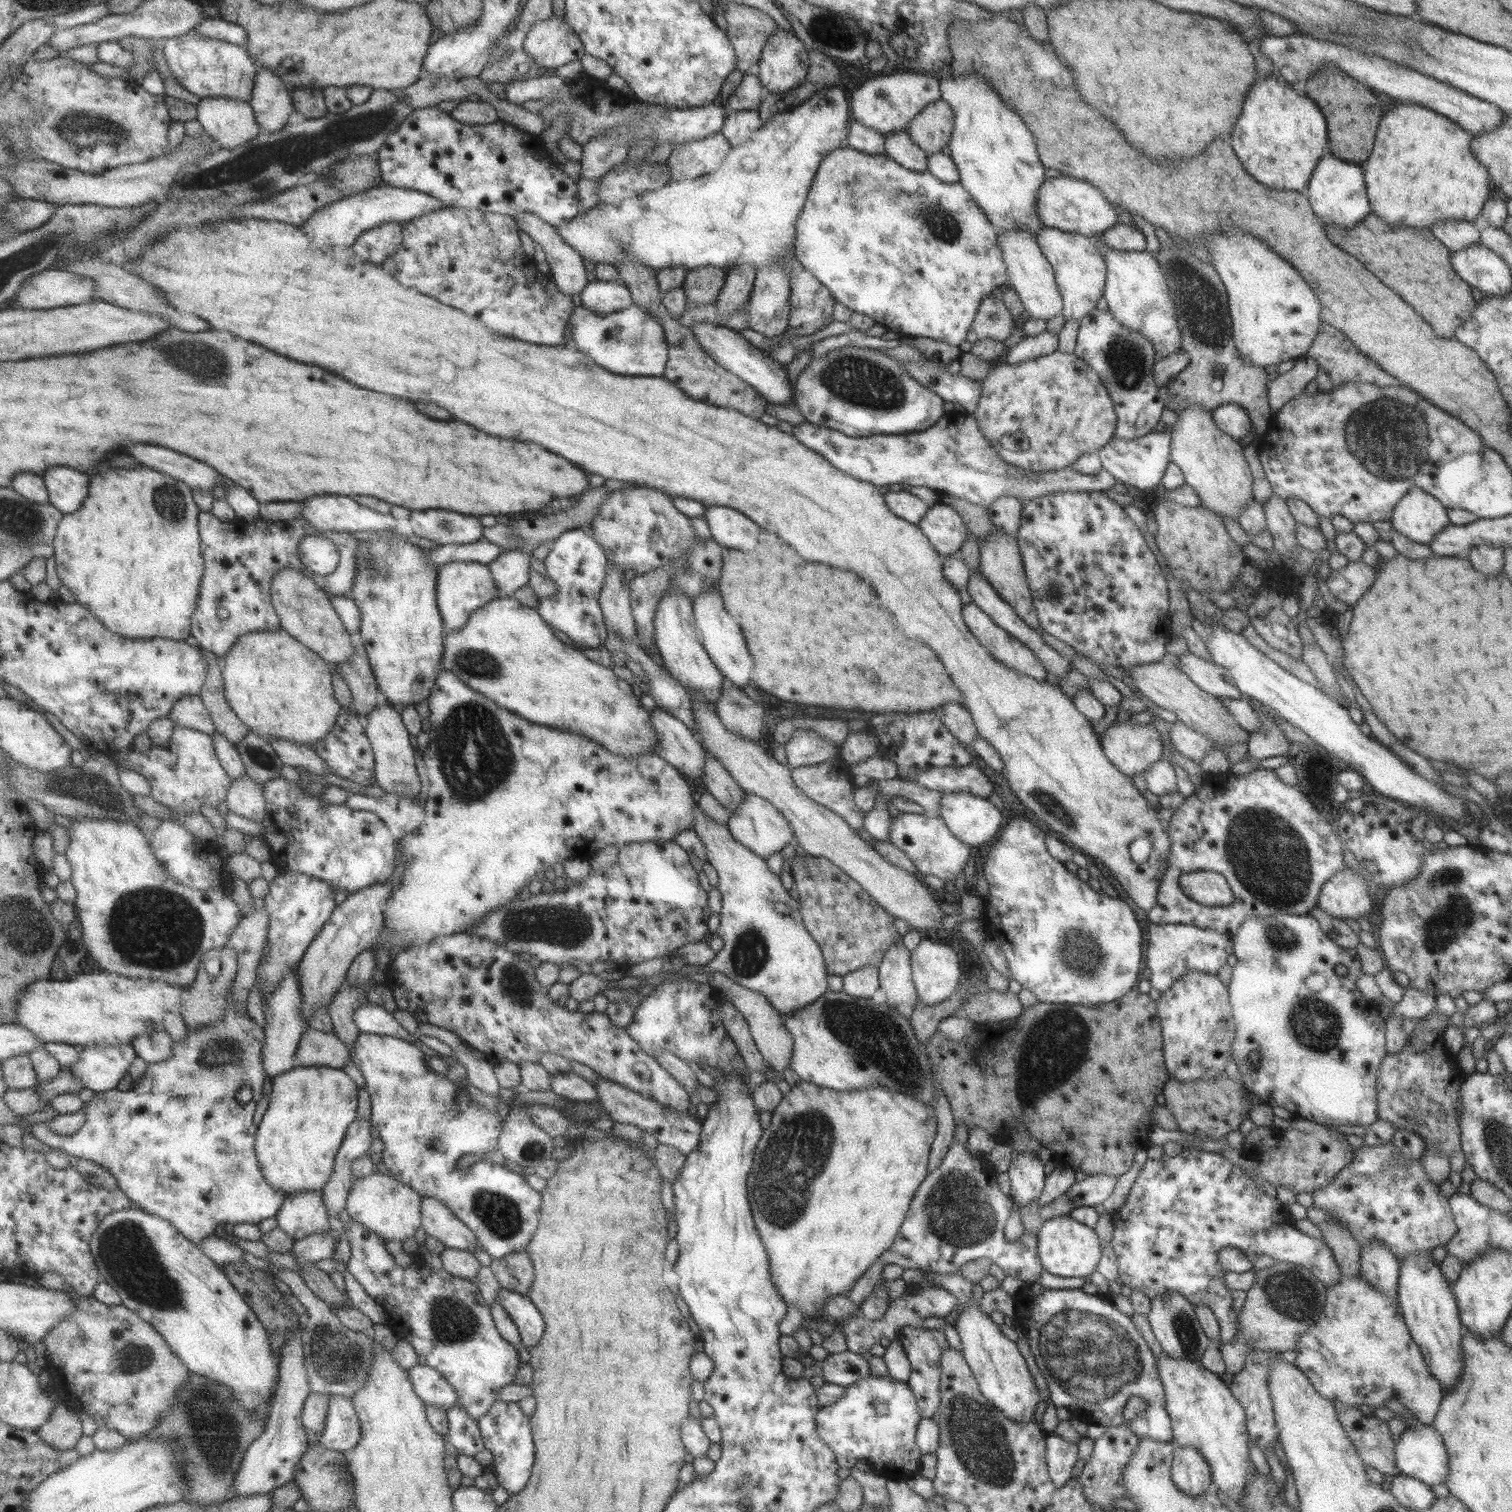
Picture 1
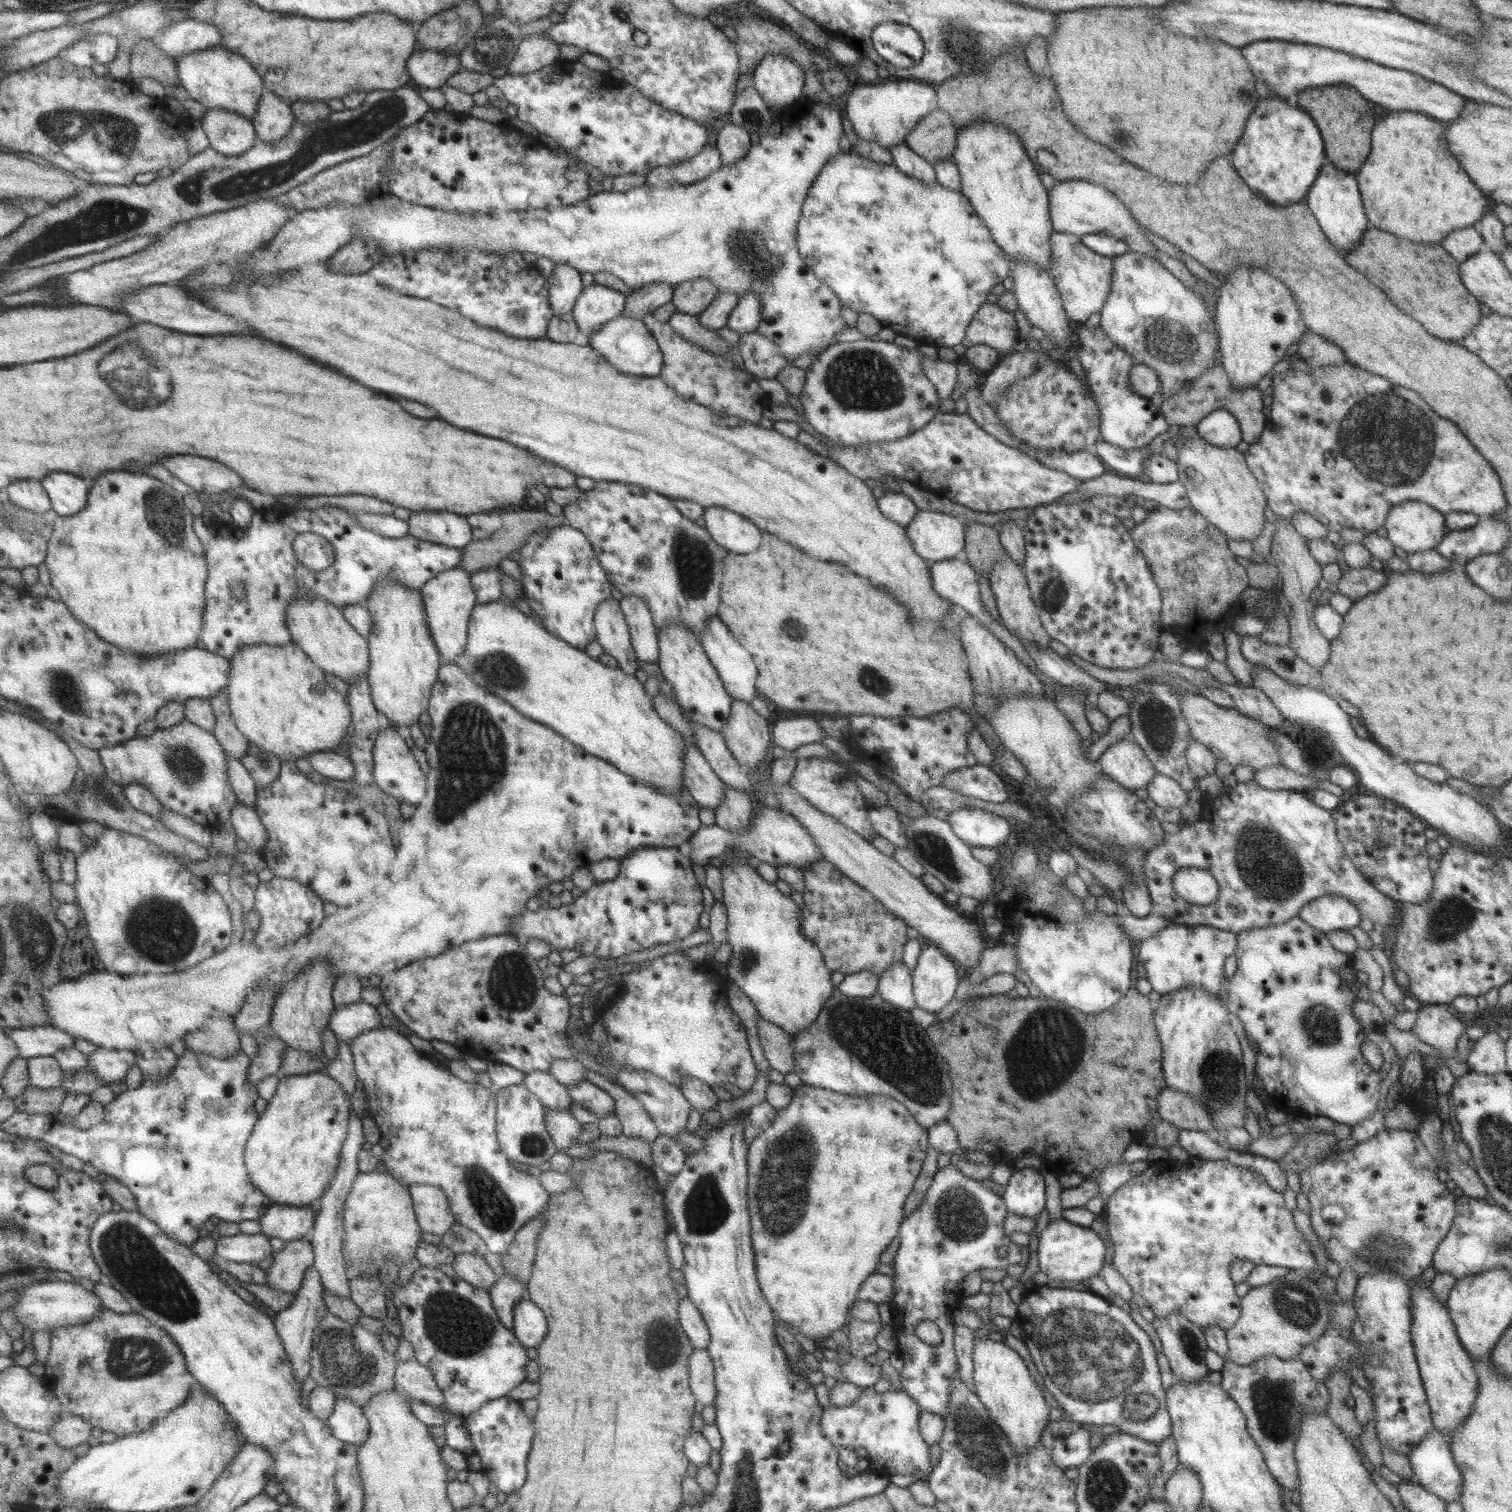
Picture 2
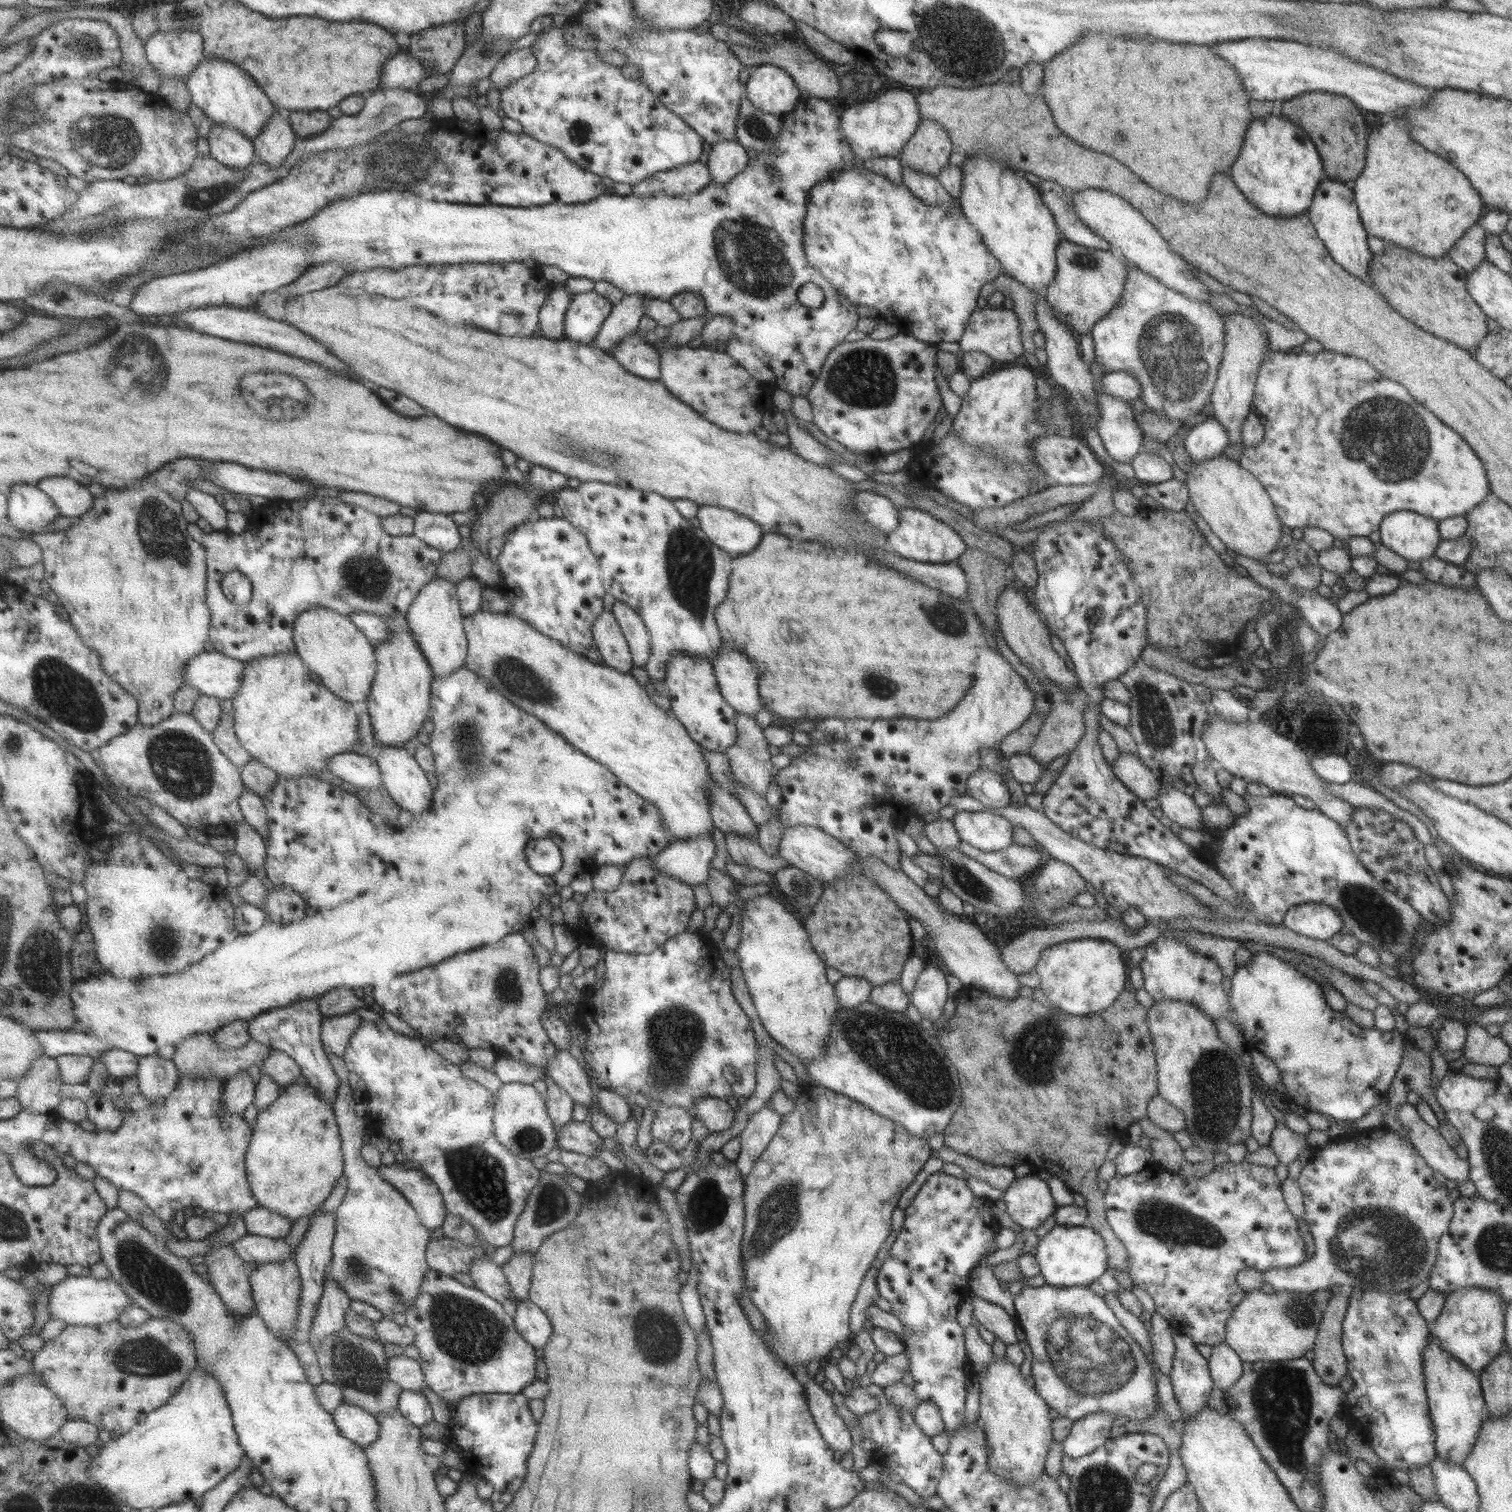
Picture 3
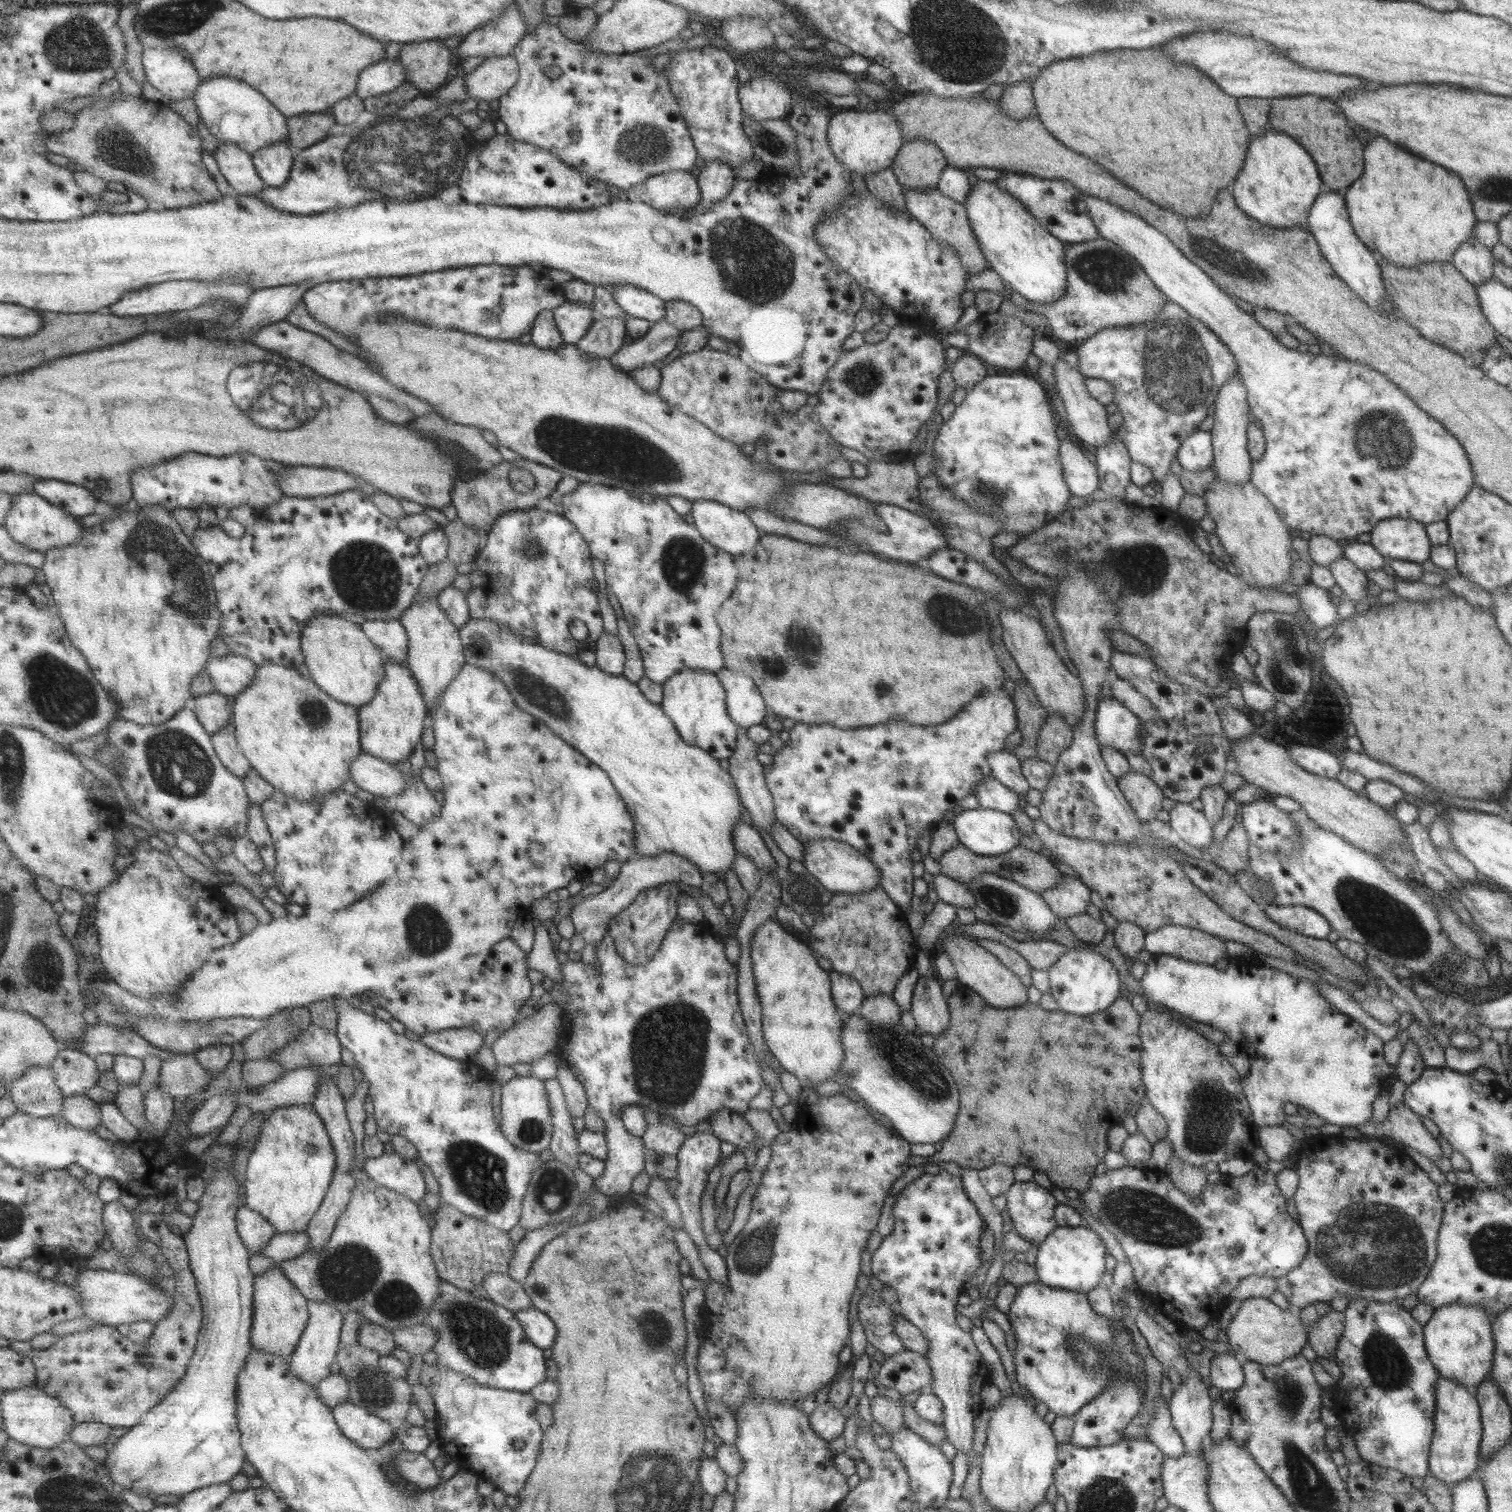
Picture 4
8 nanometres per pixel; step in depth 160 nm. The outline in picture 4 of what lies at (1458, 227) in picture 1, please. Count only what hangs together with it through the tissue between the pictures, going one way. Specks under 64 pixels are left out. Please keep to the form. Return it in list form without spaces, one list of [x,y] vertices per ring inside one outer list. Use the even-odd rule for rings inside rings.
[[[1469,238],[1457,247],[1450,262],[1461,277],[1475,287],[1493,279],[1491,259],[1490,249]]]

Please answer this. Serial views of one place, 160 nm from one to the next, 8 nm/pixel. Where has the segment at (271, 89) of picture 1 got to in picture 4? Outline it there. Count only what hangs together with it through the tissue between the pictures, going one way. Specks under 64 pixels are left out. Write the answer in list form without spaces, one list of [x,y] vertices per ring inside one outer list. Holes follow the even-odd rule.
[[[289,140],[266,146],[253,154],[259,174],[267,187],[285,186],[295,164],[295,147]]]

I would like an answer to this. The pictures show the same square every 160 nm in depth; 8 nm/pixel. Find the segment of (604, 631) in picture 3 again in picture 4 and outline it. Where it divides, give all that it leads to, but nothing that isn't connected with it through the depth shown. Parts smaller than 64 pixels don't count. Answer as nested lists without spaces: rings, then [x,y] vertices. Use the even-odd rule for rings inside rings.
[[[601,633],[594,650],[595,666],[607,674],[620,675],[623,670],[625,653],[620,639],[609,633]]]

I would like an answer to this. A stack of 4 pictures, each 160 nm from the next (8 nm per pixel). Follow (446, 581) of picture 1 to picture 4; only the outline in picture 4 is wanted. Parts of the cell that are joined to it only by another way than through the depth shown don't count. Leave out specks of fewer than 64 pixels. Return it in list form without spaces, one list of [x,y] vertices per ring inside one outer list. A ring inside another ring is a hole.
[[[439,594],[415,603],[406,609],[401,622],[405,625],[410,638],[410,653],[406,664],[417,679],[425,702],[429,705],[432,718],[433,709],[443,697],[443,693],[451,687],[457,679],[461,669],[468,663],[465,656],[465,647],[460,635],[460,628],[451,620],[440,607]]]

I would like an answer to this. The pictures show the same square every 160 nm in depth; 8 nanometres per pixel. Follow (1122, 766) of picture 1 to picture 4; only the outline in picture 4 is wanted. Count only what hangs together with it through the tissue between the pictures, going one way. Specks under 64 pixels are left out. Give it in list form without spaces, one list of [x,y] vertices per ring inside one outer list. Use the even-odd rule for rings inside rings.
[[[1130,770],[1117,778],[1116,783],[1130,809],[1141,823],[1148,824],[1155,819],[1157,812],[1162,809],[1161,802],[1164,794],[1150,777]]]

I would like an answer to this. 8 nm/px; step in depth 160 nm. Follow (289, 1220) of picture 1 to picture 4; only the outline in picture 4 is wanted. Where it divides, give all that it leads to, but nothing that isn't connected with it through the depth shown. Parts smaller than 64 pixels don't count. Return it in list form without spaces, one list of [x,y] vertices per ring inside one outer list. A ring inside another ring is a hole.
[[[243,1206],[238,1210],[239,1235],[252,1254],[259,1254],[277,1234],[277,1229],[257,1211]]]

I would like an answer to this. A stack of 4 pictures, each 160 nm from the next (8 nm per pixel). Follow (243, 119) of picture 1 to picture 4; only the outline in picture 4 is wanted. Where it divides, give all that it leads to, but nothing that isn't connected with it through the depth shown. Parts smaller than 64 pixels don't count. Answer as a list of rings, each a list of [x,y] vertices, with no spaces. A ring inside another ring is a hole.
[[[223,142],[213,156],[229,183],[230,192],[256,196],[267,187],[257,170],[253,155],[243,147]]]

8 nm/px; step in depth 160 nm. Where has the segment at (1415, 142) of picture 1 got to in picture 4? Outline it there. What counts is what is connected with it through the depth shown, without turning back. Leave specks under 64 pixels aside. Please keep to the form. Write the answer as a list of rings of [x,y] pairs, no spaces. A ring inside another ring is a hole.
[[[1375,138],[1373,142],[1369,142],[1362,150],[1362,157],[1363,172],[1346,188],[1343,195],[1349,225],[1357,239],[1372,251],[1374,256],[1405,269],[1425,263],[1450,262],[1457,247],[1472,237],[1476,224],[1473,205],[1469,206],[1469,198],[1465,188],[1461,186],[1461,180],[1441,166],[1403,152],[1385,138]]]

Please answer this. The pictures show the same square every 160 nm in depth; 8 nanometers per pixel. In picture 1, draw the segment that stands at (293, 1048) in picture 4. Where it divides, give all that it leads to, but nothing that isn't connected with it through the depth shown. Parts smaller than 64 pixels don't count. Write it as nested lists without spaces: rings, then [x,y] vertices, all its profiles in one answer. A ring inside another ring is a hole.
[[[365,1003],[354,1012],[353,1018],[361,1032],[398,1036],[425,1047],[419,1040],[417,1033],[413,1034],[409,1033],[409,1030],[405,1030],[395,1020],[393,1012],[389,1012],[381,1005]]]

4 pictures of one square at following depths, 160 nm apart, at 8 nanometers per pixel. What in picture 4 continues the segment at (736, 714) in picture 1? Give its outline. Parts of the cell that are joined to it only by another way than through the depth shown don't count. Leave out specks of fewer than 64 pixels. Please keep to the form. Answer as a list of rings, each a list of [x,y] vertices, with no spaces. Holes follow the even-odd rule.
[[[739,727],[734,752],[729,756],[729,759],[727,759],[727,769],[738,790],[741,799],[740,804],[745,807],[745,811],[751,815],[751,826],[757,831],[762,830],[771,835],[771,825],[773,825],[773,820],[775,820],[773,812],[774,804],[771,793],[765,786],[763,766],[756,760],[757,752],[759,752],[758,747],[759,745],[755,745],[753,741],[749,741],[746,730]]]

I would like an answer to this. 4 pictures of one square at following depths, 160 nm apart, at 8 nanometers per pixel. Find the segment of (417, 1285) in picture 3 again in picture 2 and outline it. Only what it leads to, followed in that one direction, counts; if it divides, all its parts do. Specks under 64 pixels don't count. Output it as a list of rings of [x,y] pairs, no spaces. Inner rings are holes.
[[[344,1040],[340,1041],[340,1051],[335,1060],[329,1062],[326,1066],[326,1072],[337,1082],[341,1083],[343,1090],[348,1098],[353,1098],[357,1092],[358,1074],[356,1071],[352,1045]],[[360,1172],[344,1210],[344,1254],[347,1256],[349,1276],[365,1277],[368,1266],[383,1268],[390,1259],[401,1268],[413,1258],[424,1240],[419,1218],[409,1188],[389,1173]]]

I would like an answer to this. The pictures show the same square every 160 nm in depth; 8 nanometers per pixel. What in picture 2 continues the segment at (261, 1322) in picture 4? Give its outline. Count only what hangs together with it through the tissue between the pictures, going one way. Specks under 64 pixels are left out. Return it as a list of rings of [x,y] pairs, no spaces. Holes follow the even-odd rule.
[[[308,1239],[289,1241],[285,1250],[273,1254],[273,1262],[266,1270],[268,1281],[265,1285],[295,1295],[303,1286],[306,1270],[315,1264],[315,1259],[314,1246]]]

